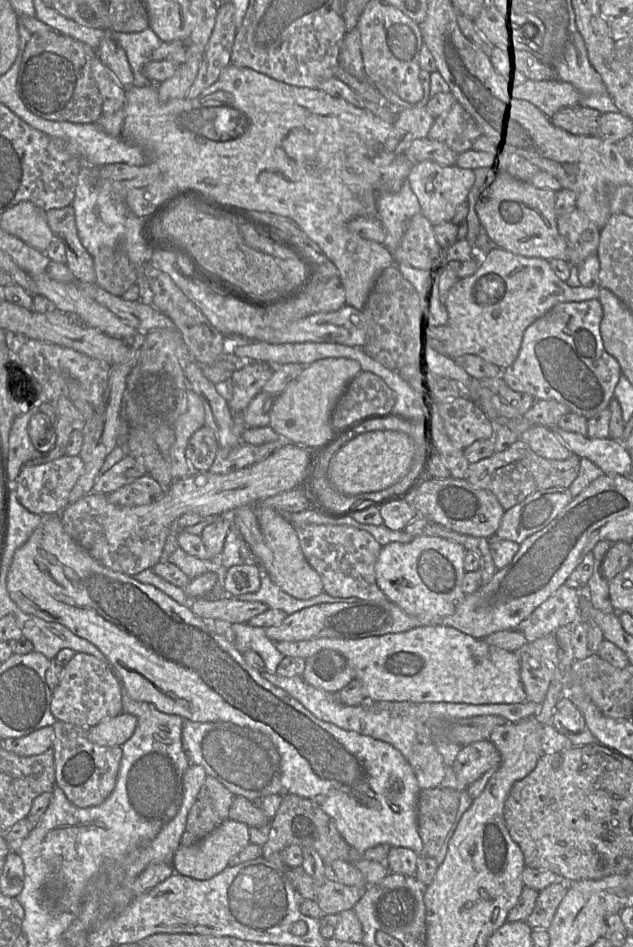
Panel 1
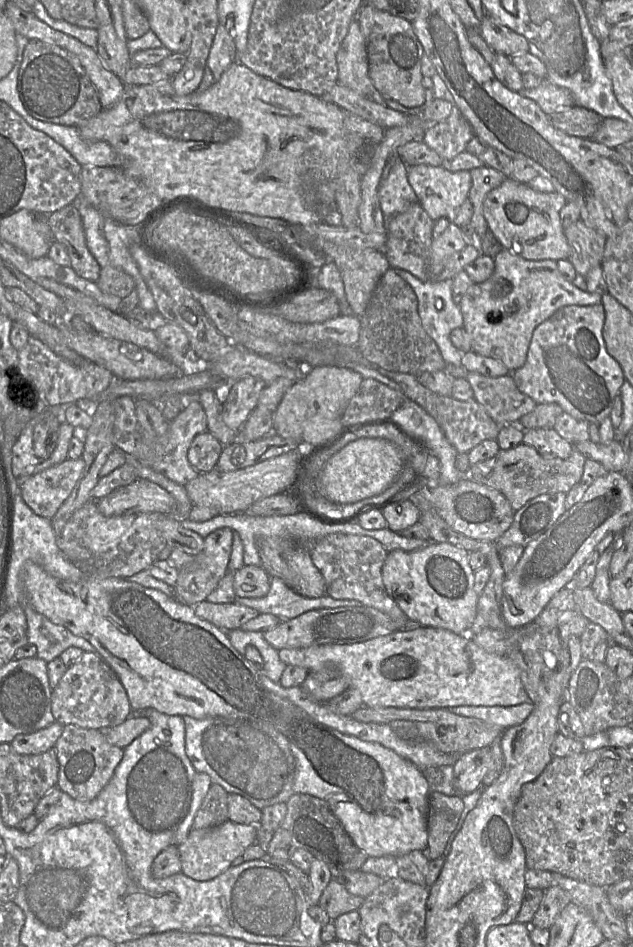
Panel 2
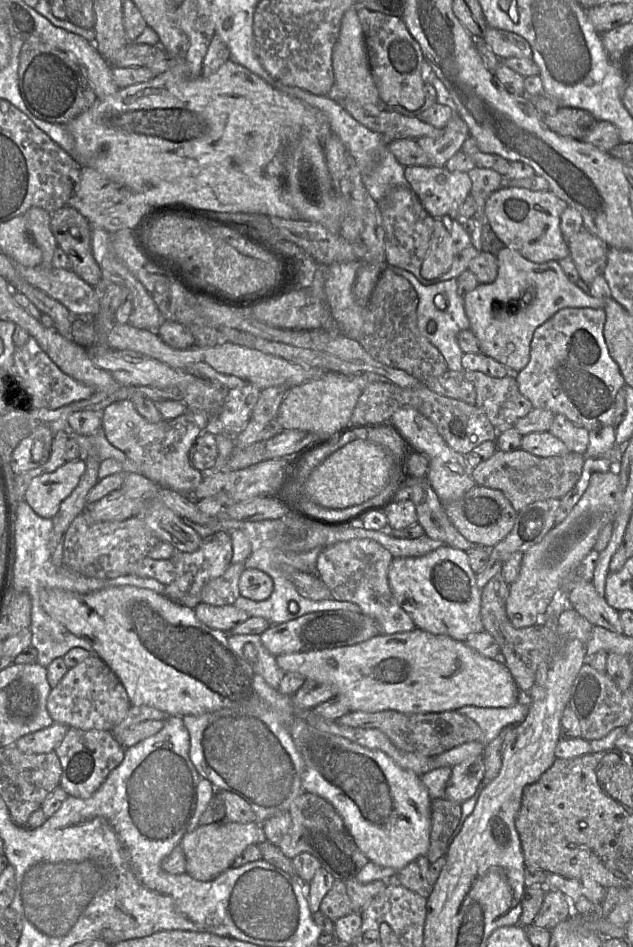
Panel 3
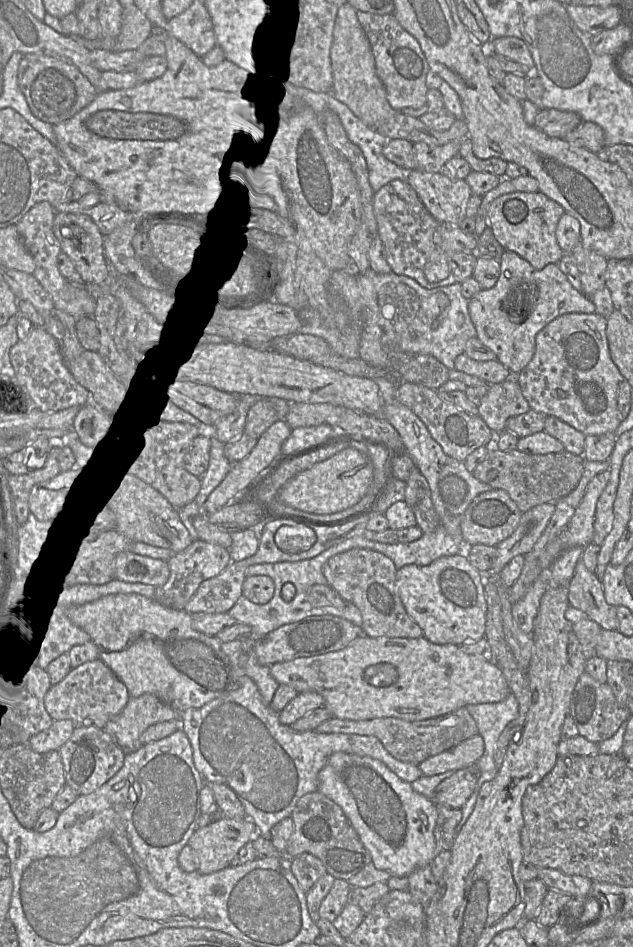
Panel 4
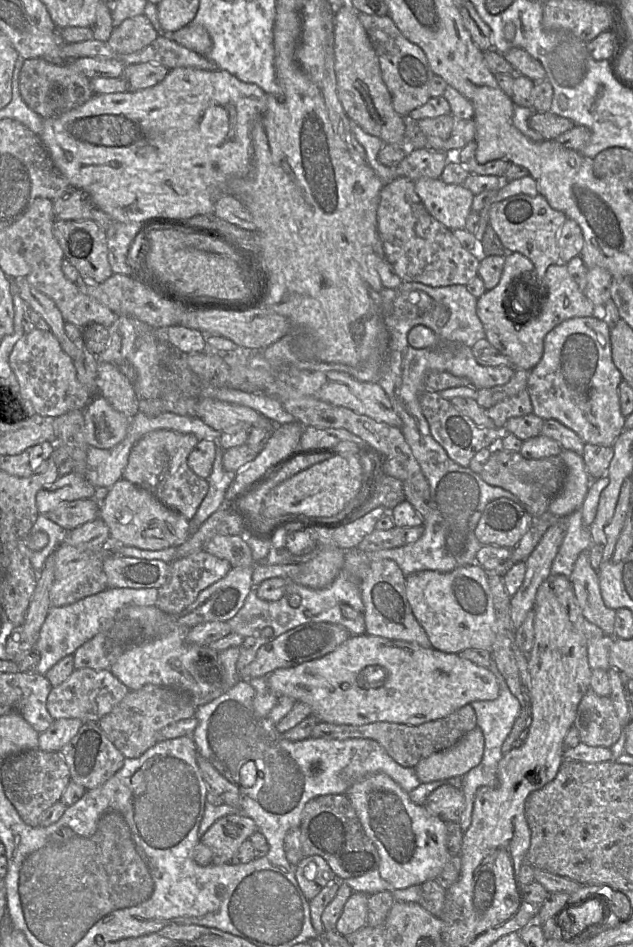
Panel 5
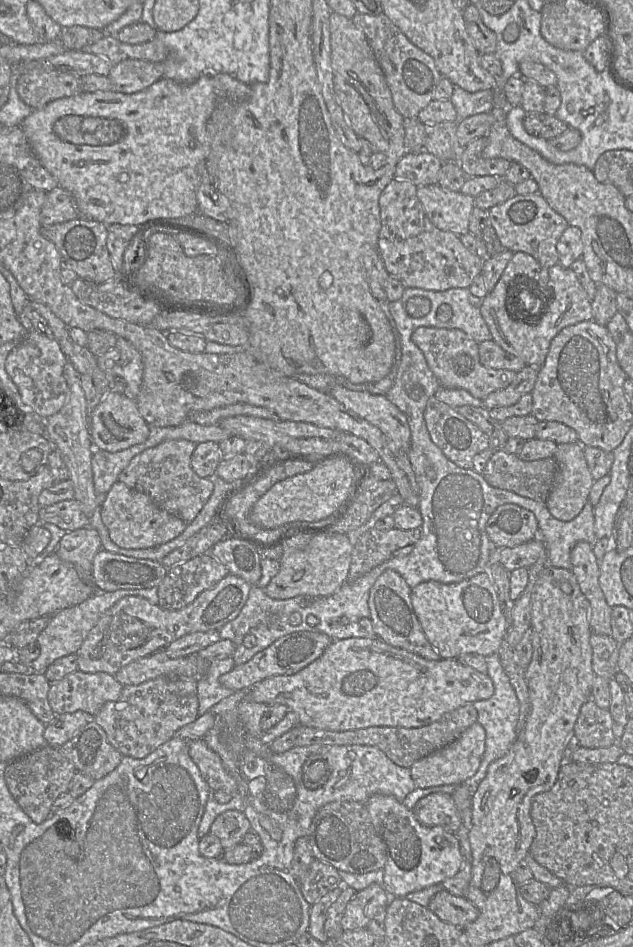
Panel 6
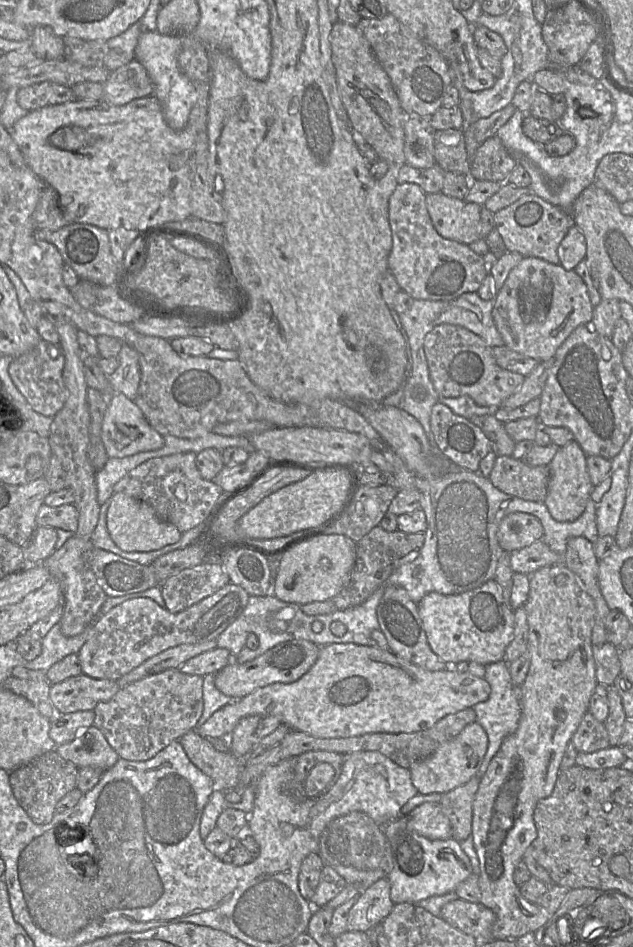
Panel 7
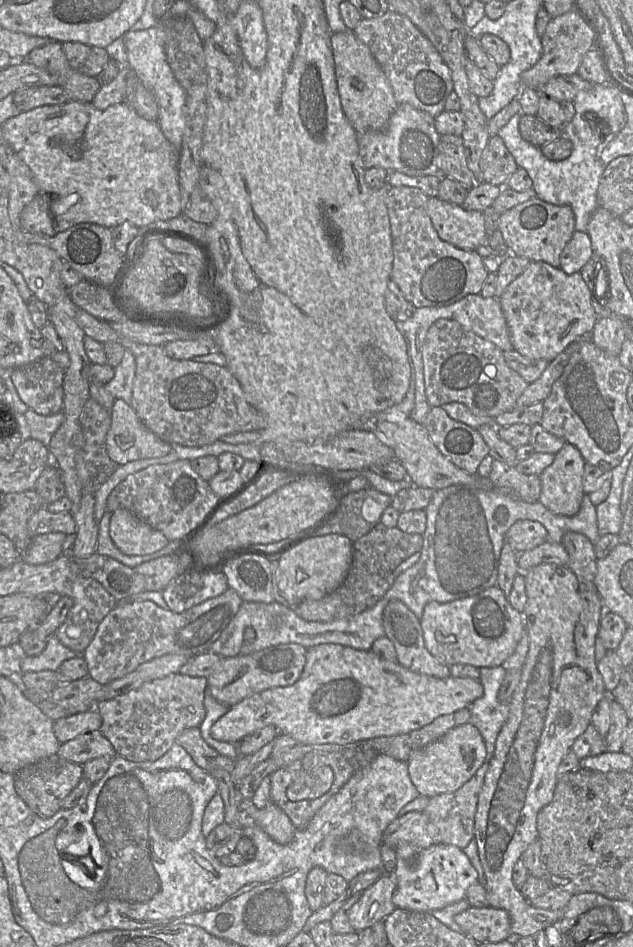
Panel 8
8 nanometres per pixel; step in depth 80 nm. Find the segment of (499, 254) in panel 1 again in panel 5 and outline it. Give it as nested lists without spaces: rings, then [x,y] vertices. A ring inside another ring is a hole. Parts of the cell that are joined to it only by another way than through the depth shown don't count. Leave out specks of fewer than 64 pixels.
[[[507,252],[505,265],[498,285],[477,298],[477,315],[481,320],[485,339],[503,355],[507,356],[515,369],[530,371],[541,360],[544,338],[554,327],[575,317],[594,315],[595,306],[580,291],[571,278],[566,265],[550,265],[542,282],[539,282],[534,264],[518,252]],[[516,284],[527,288],[536,297],[536,310],[525,314],[525,322],[516,319]]]

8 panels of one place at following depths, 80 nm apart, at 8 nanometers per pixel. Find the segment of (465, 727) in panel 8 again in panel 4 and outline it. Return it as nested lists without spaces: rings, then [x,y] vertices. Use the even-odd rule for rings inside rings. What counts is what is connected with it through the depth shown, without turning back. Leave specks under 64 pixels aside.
[[[480,734],[468,738],[455,747],[431,756],[418,767],[424,776],[435,776],[448,771],[458,771],[476,763],[484,753]]]

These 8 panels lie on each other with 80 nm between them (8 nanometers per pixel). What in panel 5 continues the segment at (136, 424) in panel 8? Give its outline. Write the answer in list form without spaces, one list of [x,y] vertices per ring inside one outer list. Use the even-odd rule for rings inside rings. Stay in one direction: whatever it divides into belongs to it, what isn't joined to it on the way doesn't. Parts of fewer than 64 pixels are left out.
[[[101,395],[93,396],[84,409],[85,439],[89,446],[110,449],[122,442],[130,418],[115,410]]]

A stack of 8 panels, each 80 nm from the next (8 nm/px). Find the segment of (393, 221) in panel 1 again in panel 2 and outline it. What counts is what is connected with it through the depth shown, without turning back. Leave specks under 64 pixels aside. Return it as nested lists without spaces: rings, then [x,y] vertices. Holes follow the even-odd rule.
[[[397,159],[387,178],[380,185],[378,197],[385,221],[404,212],[418,198],[408,182],[408,167]]]

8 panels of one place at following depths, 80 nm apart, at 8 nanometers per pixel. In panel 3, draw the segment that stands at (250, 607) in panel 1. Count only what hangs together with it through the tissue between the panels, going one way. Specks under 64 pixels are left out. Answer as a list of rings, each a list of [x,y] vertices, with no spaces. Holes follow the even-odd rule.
[[[201,602],[196,605],[194,611],[203,624],[226,633],[250,618],[247,612],[234,604],[214,606]]]

